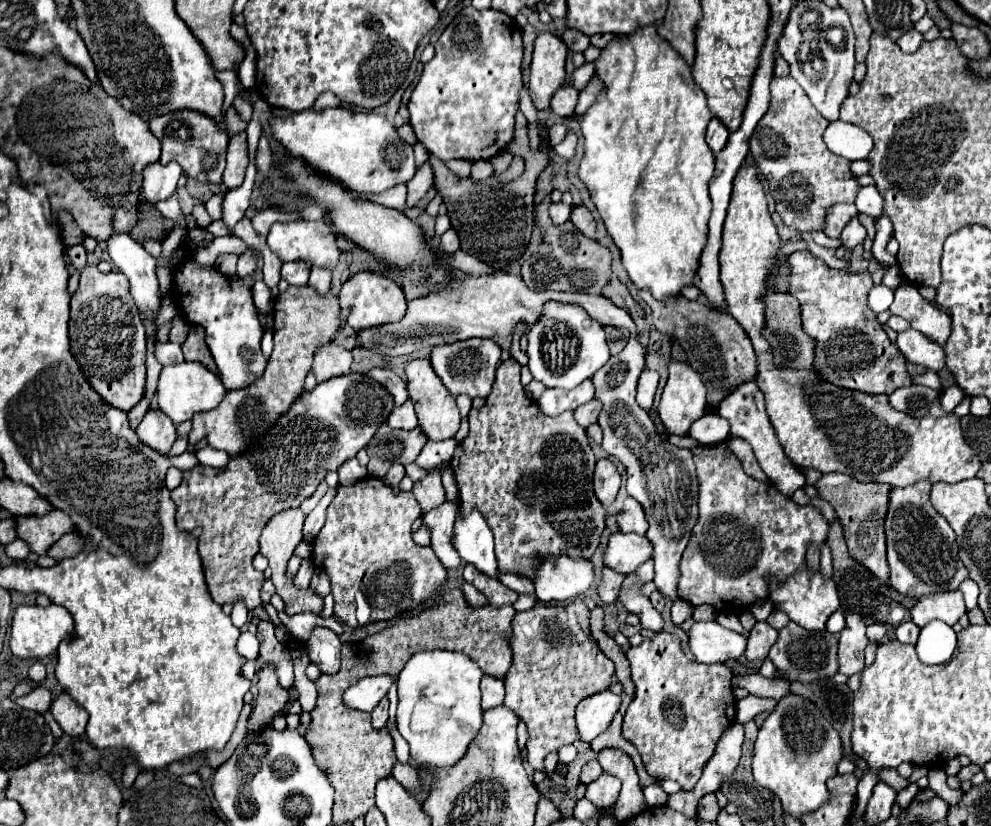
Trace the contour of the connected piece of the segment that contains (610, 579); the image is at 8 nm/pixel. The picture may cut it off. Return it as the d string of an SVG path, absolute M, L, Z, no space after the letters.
M608 567L602 569L602 577L600 577L598 587L596 587L596 589L598 589L598 597L602 599L602 603L610 605L610 603L616 601L616 593L618 593L622 581L624 581L624 575L614 573L614 571L608 569Z

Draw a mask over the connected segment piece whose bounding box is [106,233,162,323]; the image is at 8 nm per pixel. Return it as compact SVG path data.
M112 233L106 243L112 263L130 281L130 291L136 305L146 313L150 323L156 323L156 311L162 295L158 293L154 257L146 253L144 247L128 233Z

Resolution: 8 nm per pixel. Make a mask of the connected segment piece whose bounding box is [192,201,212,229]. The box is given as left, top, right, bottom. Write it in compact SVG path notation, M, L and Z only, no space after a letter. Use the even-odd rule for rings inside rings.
M200 201L200 203L196 203L194 205L194 217L196 217L196 221L198 221L198 225L204 229L204 227L208 227L210 223L212 223L212 219L210 219L210 215L208 215L208 211L206 211L206 205Z

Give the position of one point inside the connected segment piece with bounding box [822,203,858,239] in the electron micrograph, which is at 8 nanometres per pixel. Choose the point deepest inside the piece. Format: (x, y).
(838, 215)

